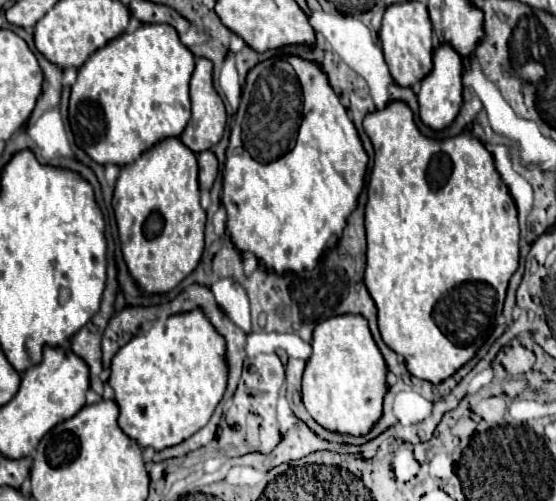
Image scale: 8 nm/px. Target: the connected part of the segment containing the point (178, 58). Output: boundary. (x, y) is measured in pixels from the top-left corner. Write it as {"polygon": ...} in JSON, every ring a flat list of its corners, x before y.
{"polygon":[[141,23,133,33,121,33,119,37,111,39,81,65,77,81,71,87,69,123,77,145,101,165,115,163,123,167,127,163,133,163,143,151,161,139,181,135,187,121,191,119,189,81,193,69,195,55,181,43,175,27,167,23]]}

